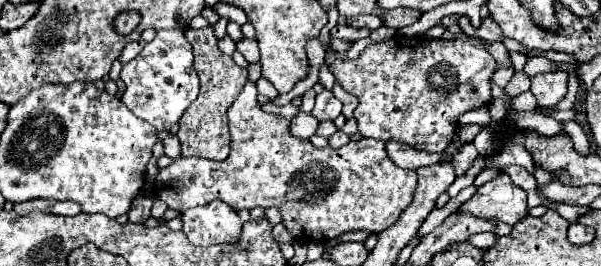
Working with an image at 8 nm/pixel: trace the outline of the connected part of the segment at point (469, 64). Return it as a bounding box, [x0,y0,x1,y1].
[333,37,495,151]

